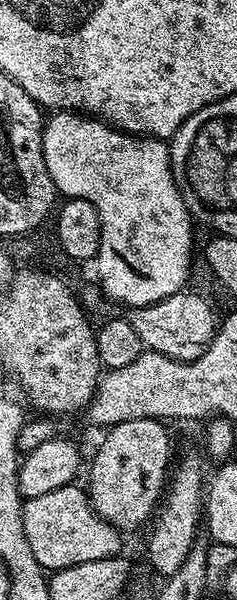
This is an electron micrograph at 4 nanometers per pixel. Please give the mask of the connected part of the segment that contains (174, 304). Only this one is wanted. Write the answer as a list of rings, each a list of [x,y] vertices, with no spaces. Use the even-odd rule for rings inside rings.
[[[189,290],[176,292],[164,300],[153,301],[148,307],[128,308],[124,319],[139,335],[143,347],[184,362],[202,356],[218,328],[218,316],[215,316],[211,304]]]

